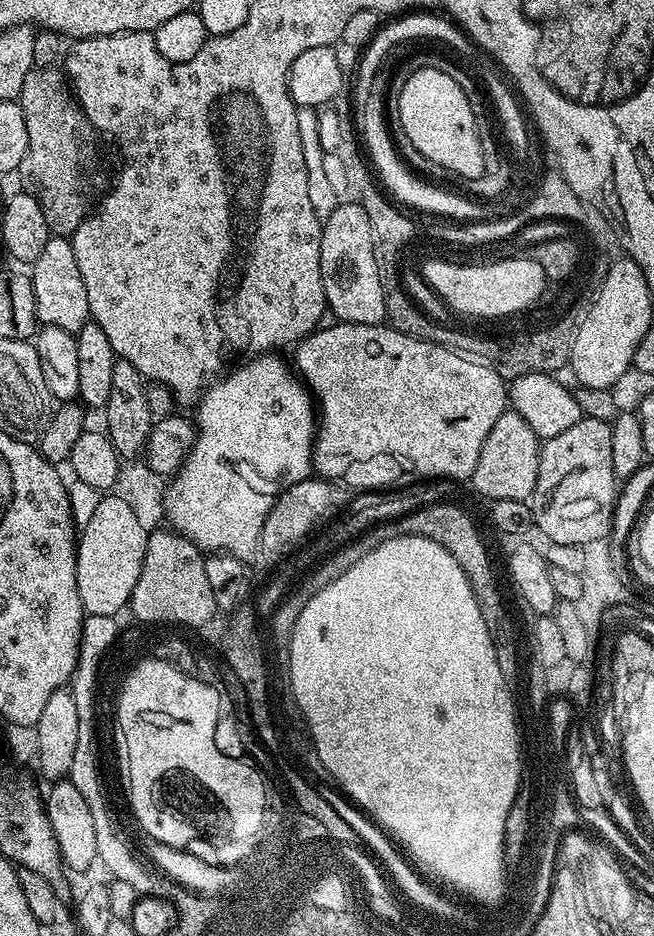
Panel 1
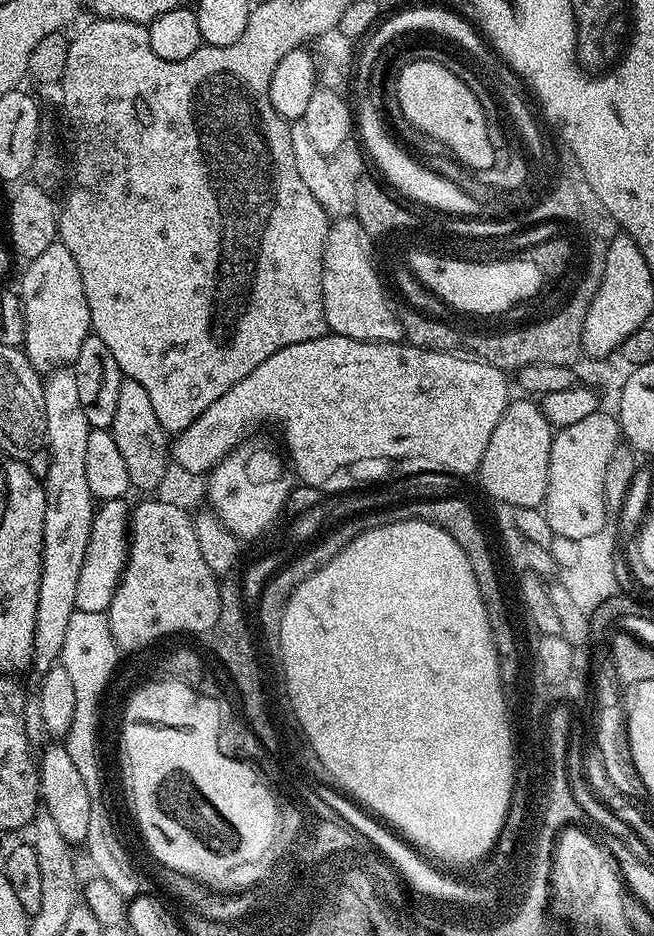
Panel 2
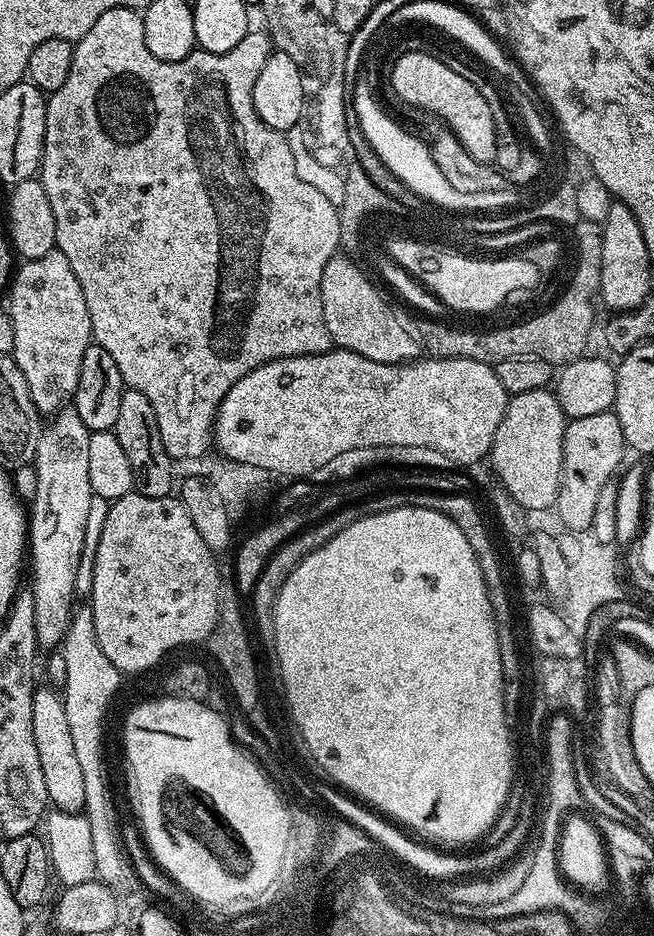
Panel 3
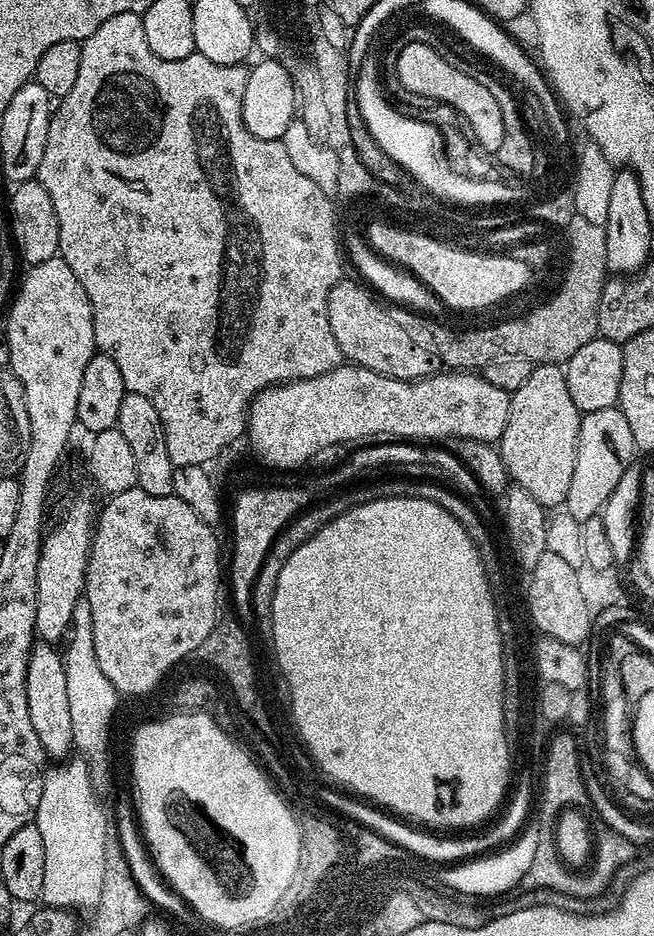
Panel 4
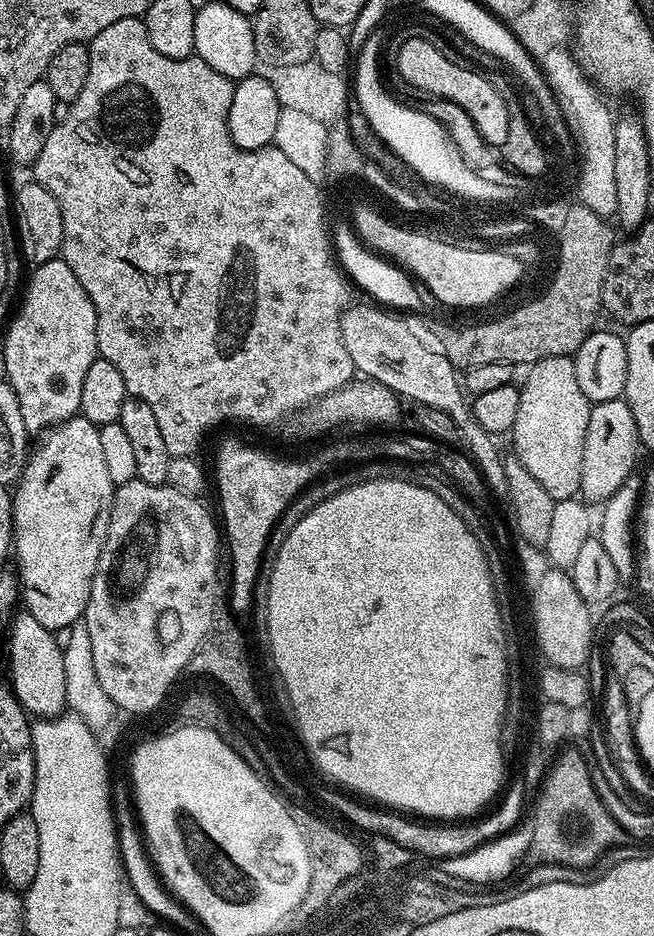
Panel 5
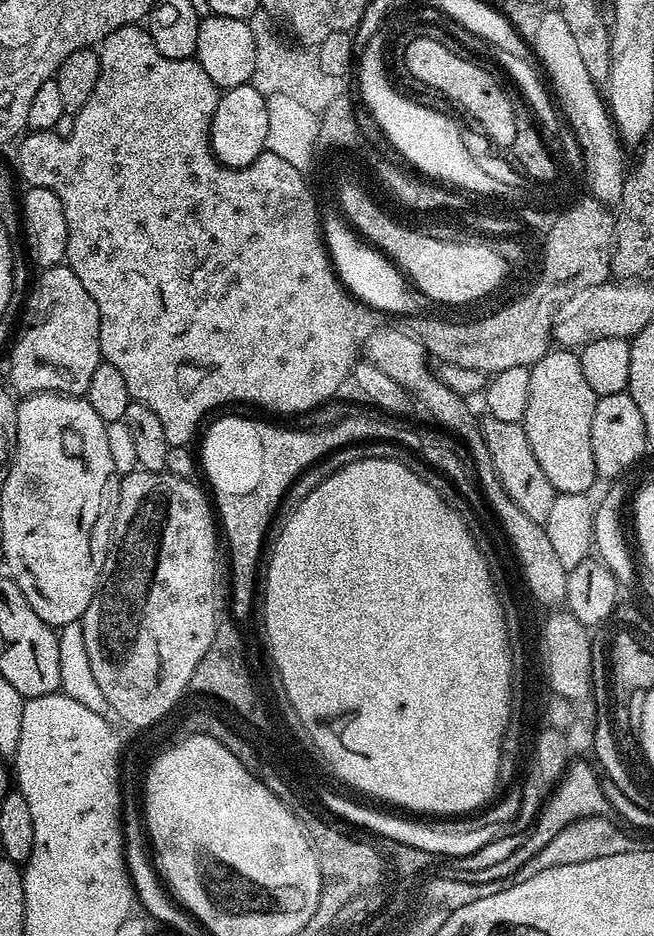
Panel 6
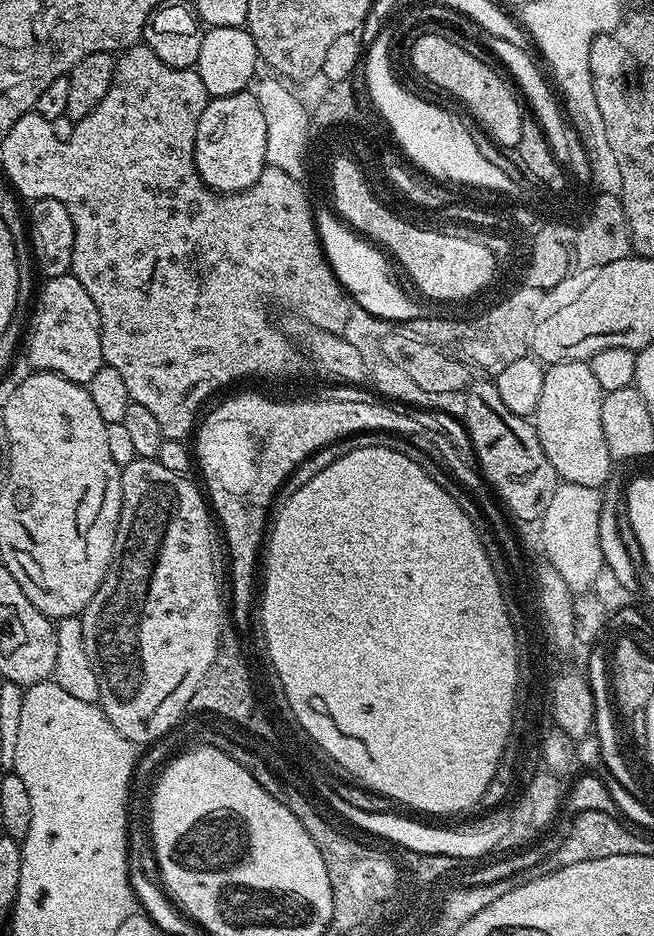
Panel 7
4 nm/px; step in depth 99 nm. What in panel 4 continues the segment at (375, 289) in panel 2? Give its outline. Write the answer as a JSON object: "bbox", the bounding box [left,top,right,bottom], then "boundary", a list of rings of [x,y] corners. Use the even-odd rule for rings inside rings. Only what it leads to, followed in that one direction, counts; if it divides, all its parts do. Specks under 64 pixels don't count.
{"bbox":[327,280,440,380],"boundary":[[[341,280],[327,299],[330,330],[339,344],[341,357],[364,369],[399,380],[421,380],[435,375],[440,368],[438,358],[417,346],[410,337],[409,327],[384,308],[384,304],[365,285],[359,285]]]}

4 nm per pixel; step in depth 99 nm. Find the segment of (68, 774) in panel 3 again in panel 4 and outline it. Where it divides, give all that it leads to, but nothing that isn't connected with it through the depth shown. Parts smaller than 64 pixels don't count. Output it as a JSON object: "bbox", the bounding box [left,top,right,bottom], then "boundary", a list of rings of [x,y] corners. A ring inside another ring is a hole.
{"bbox":[26,642,74,762],"boundary":[[[36,642],[28,659],[26,670],[26,706],[30,706],[30,722],[38,742],[42,742],[45,757],[60,762],[73,751],[74,726],[70,722],[70,697],[66,694],[64,658],[51,643]]]}

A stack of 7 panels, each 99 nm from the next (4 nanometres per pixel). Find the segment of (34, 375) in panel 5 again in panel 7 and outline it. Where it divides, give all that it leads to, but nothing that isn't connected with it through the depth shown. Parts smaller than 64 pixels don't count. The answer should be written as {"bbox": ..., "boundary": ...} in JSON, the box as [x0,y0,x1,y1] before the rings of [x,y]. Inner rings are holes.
{"bbox":[26,274,105,386],"boundary":[[[67,274],[62,277],[50,277],[39,285],[30,319],[26,324],[26,348],[27,344],[28,360],[33,364],[31,367],[35,371],[53,372],[75,384],[87,386],[94,374],[98,374],[98,370],[105,367],[98,306],[94,306],[94,298],[86,294],[86,286],[82,286],[82,282],[78,282],[76,276]]]}

